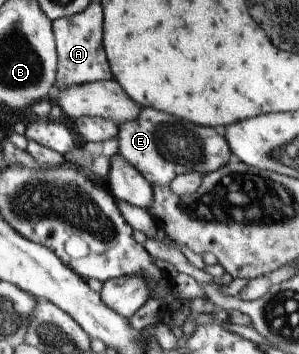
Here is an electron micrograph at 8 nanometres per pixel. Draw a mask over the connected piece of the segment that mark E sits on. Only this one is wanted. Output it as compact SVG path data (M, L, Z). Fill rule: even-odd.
M140 107L140 109L136 120L118 125L119 133L117 137L120 148L116 155L121 156L121 159L125 159L129 165L132 165L152 186L170 185L182 173L195 172L204 177L230 162L231 150L223 135L218 133L218 129L211 126L198 126L153 108Z

